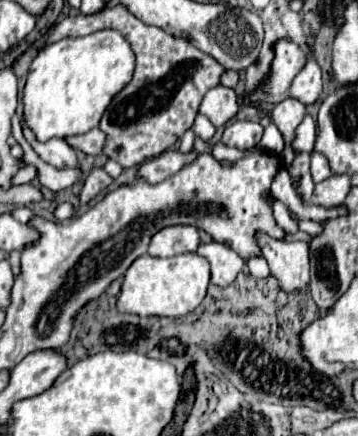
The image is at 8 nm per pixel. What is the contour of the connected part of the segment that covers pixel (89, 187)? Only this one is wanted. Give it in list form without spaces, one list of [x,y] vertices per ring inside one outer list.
[[[93,168],[91,174],[87,176],[83,190],[79,194],[79,202],[81,206],[85,206],[89,200],[93,200],[101,190],[105,190],[109,184],[113,182],[113,178],[103,170],[103,168]]]

